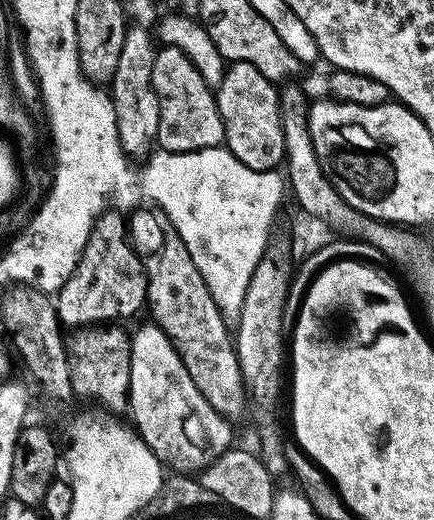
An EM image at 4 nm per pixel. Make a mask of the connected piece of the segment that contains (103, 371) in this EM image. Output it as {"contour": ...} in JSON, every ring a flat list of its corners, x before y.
{"contour":[[84,329,68,343,72,389,79,400,91,399,106,411,125,412,130,394,130,335,114,329]]}

